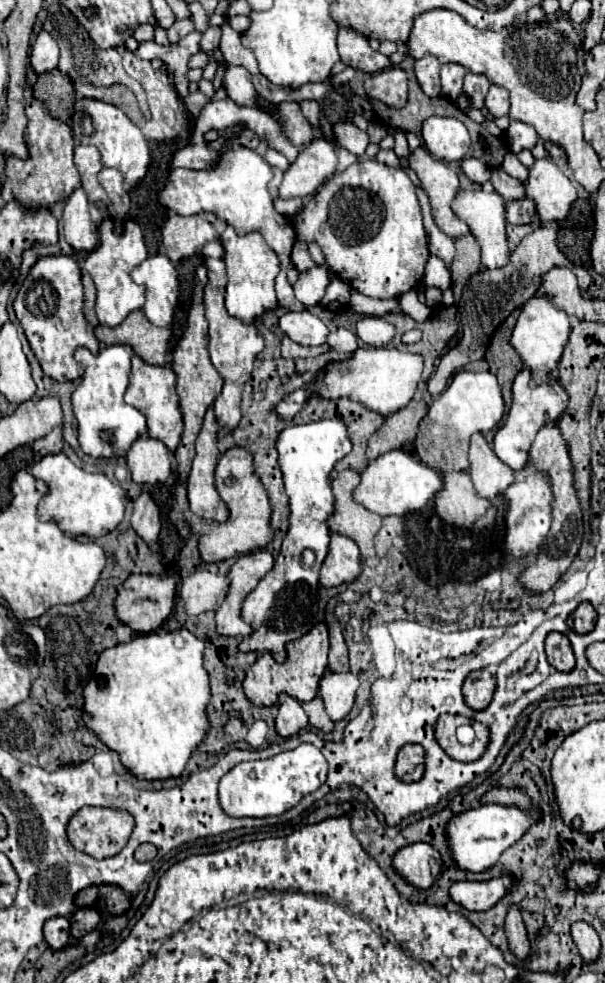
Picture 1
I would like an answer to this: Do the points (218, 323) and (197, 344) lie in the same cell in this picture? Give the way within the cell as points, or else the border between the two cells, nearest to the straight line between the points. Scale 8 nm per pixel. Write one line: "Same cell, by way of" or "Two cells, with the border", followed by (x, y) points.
Two cells, with the border (205, 309), (208, 322), (208, 351), (210, 359), (217, 372), (221, 375), (221, 378), (223, 378), (221, 393), (217, 396), (213, 407)

